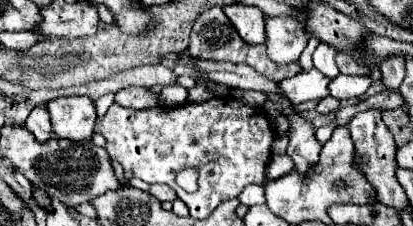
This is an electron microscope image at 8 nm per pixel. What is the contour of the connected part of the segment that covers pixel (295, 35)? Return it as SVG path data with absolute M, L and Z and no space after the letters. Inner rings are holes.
M265 16L267 54L277 64L293 64L307 46L309 34L297 16Z

